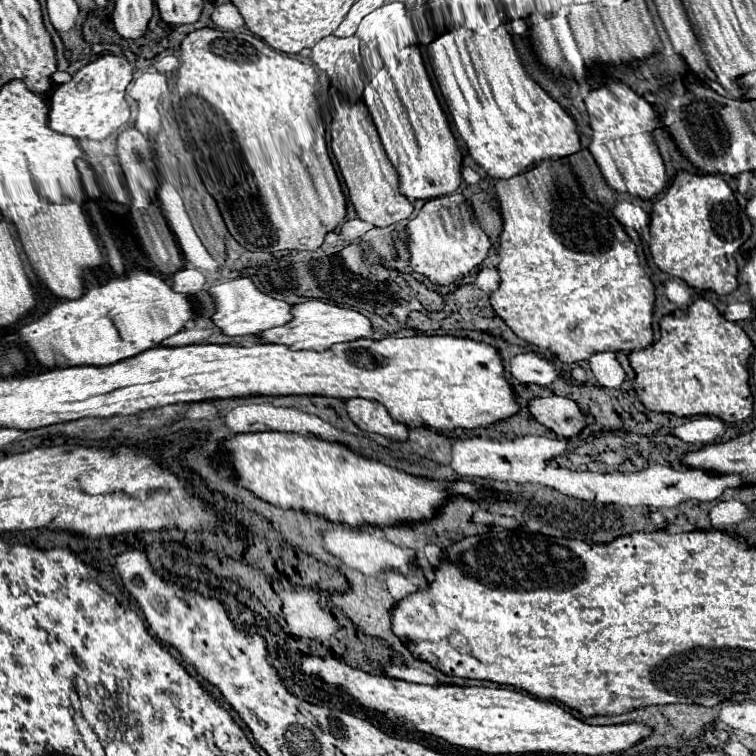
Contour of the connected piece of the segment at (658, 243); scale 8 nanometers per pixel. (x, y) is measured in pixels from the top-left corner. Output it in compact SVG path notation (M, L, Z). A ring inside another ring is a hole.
M678 172L670 190L654 204L654 210L650 214L650 242L648 242L648 246L650 246L650 254L656 262L656 266L662 272L666 272L674 278L680 278L688 286L698 288L698 290L730 294L738 286L738 282L736 282L738 268L736 268L734 254L750 238L750 232L752 232L752 226L750 226L748 216L738 206L734 192L720 176L716 176L716 174L696 176L696 174L688 174L688 172Z

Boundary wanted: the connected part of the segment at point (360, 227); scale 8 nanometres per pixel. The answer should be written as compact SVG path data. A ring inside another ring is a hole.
M360 218L348 220L348 222L342 226L342 230L340 230L340 238L346 240L346 242L352 242L352 240L358 240L360 236L364 236L370 228L374 228L374 226L368 224L368 222L364 222L364 220L360 220Z

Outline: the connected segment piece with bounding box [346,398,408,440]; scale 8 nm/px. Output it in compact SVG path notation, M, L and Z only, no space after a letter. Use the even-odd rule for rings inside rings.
M350 398L346 400L346 408L350 418L360 430L382 434L392 440L406 440L408 438L408 426L394 422L386 408L378 402L364 400L364 398Z

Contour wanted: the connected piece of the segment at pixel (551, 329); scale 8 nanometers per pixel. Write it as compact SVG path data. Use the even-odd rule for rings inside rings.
M530 168L508 180L496 182L504 228L500 234L500 288L490 294L490 304L508 328L522 340L548 348L558 360L578 364L598 352L634 352L654 340L652 310L654 286L638 262L636 245L620 222L584 194L572 192L564 172Z

